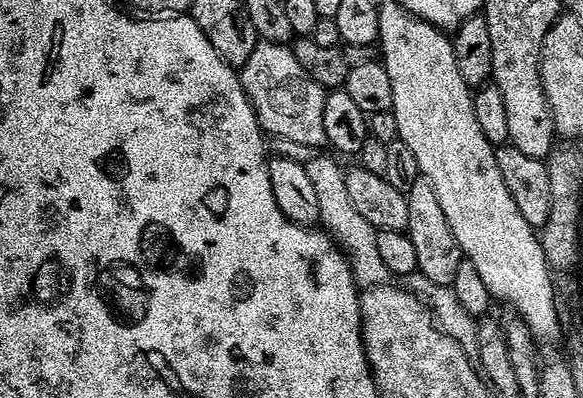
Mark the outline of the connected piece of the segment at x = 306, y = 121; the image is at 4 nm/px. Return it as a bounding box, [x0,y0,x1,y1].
[239,40,326,147]

